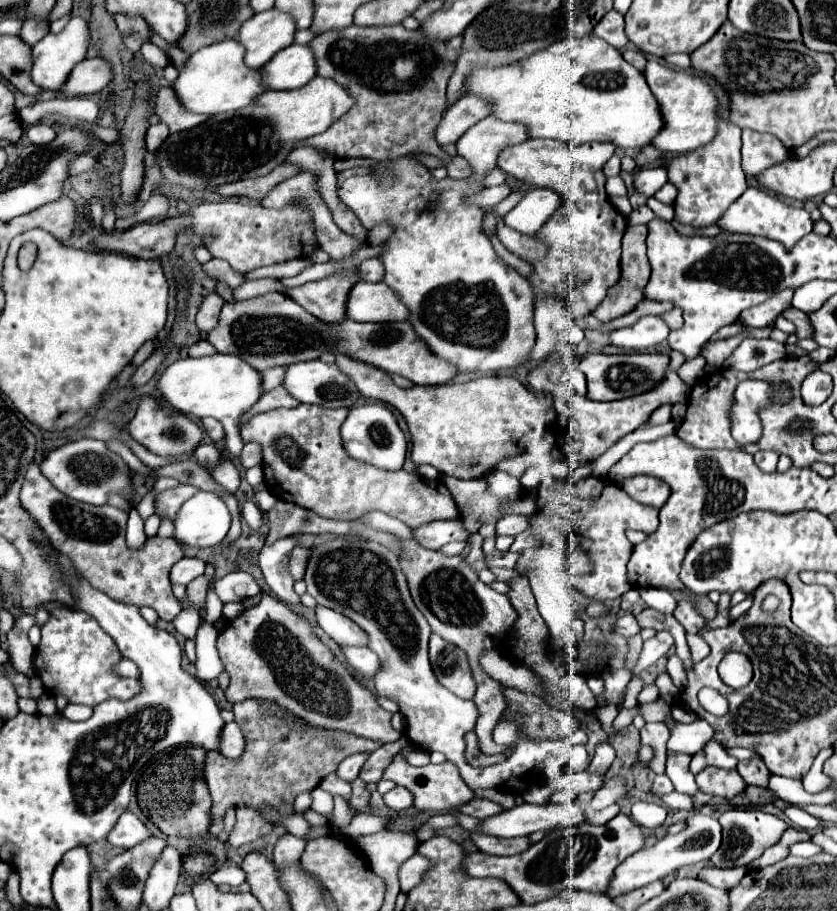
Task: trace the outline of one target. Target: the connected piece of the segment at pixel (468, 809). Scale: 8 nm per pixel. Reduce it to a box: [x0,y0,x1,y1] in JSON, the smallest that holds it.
[460,797,502,819]

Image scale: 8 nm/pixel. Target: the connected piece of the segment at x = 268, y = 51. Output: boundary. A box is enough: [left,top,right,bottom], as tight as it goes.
[238,9,296,69]

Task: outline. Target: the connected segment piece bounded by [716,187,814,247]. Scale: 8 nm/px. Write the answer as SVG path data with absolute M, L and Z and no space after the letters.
M750 187L744 195L740 195L728 209L726 213L716 221L716 225L726 231L726 233L746 233L746 235L760 235L760 237L768 237L768 239L776 239L788 247L792 247L796 241L800 241L800 237L808 235L812 231L814 221L810 219L810 215L804 209L796 209L790 207L782 201L778 201L776 197Z

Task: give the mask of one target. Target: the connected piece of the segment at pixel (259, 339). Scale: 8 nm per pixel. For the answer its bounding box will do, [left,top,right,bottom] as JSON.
[208,293,456,385]

